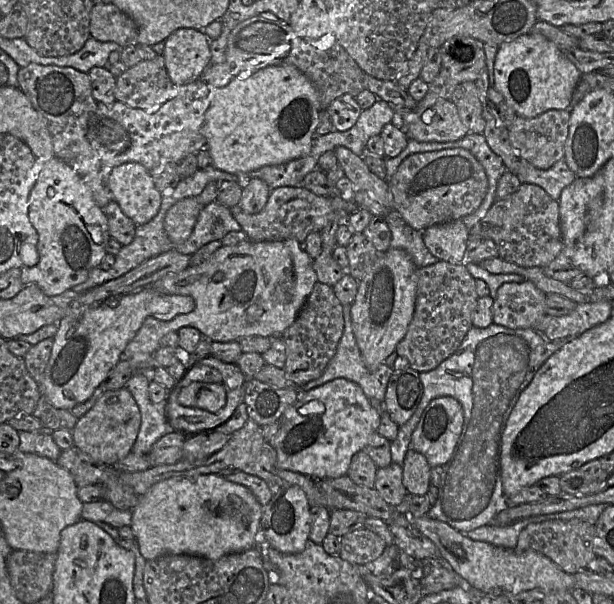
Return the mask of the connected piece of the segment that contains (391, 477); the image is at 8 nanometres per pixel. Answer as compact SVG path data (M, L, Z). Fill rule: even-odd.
M391 463L388 467L377 469L374 488L385 502L397 507L408 494L402 479L402 466Z

